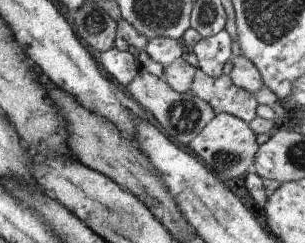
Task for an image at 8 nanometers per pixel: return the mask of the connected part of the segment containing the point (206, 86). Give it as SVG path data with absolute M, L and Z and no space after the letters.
M198 69L191 89L212 107L214 114L228 113L247 123L257 115L259 104L255 95L236 86L228 75L211 77Z

